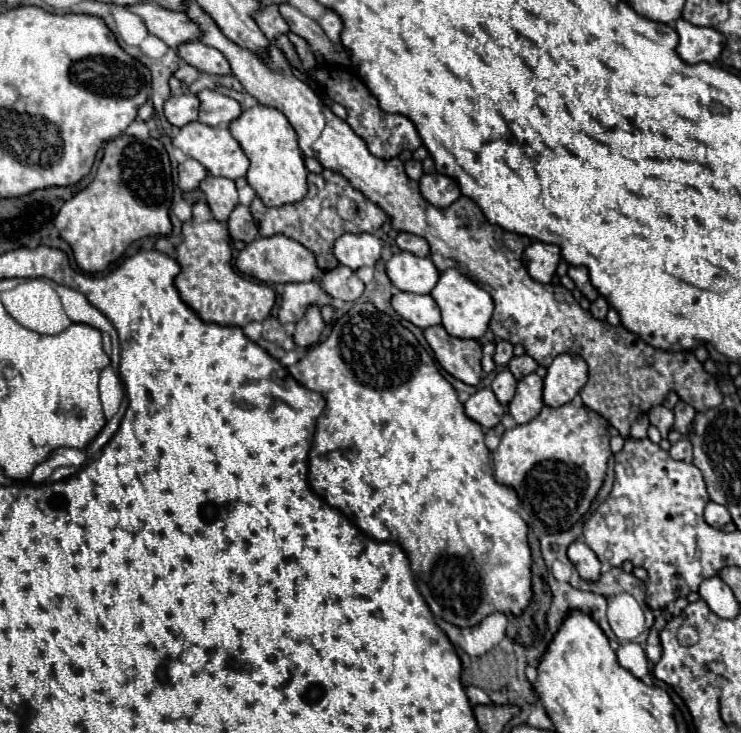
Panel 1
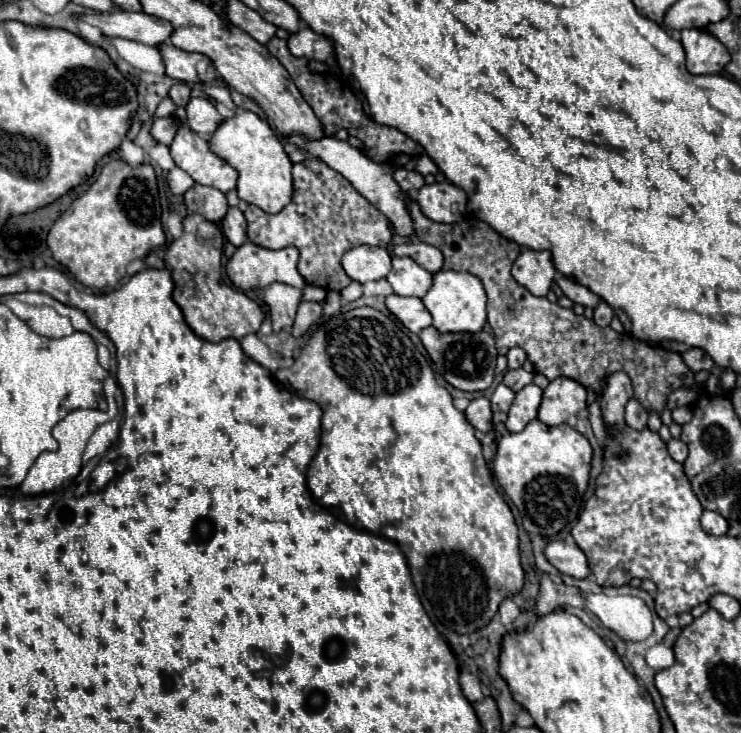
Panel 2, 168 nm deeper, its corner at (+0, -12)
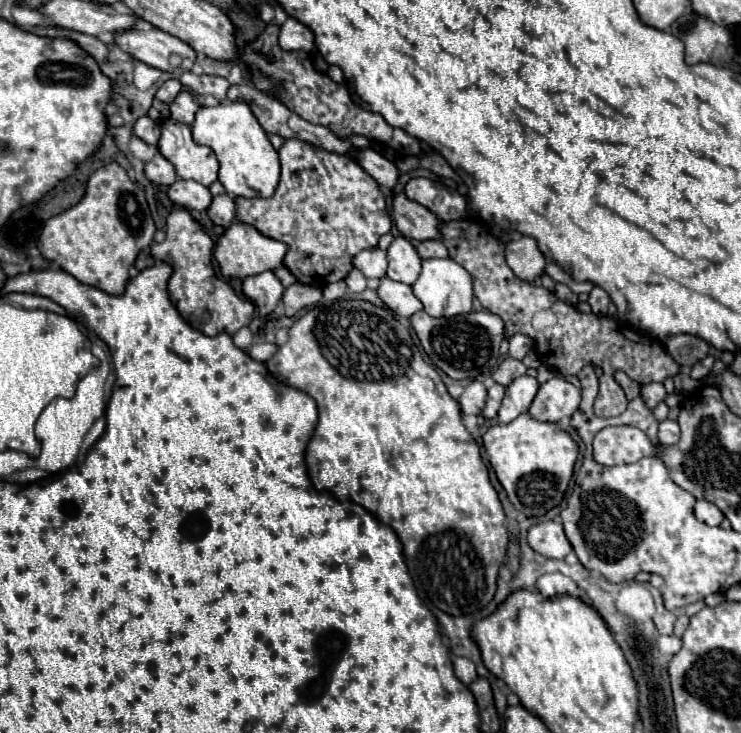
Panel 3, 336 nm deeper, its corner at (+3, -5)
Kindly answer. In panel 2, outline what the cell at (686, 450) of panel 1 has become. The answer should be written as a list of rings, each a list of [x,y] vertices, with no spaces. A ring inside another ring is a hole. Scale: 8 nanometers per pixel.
[[[670,438],[670,440],[668,440],[668,452],[670,452],[670,456],[672,456],[676,462],[684,462],[686,456],[688,456],[688,446],[686,446],[682,440]]]

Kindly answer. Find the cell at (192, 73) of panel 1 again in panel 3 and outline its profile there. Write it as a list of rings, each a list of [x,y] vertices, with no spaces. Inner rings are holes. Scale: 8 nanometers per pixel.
[[[167,79],[161,87],[159,87],[159,91],[157,91],[157,99],[159,101],[165,101],[165,103],[171,103],[179,93],[181,93],[181,83],[177,81],[177,79]]]

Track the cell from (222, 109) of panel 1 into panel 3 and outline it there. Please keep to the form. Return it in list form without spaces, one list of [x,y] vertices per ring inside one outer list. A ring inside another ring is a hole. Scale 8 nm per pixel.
[[[181,91],[177,95],[177,99],[171,103],[171,117],[175,121],[193,125],[193,117],[195,117],[197,109],[201,109],[197,97],[193,93],[189,93],[189,91]]]

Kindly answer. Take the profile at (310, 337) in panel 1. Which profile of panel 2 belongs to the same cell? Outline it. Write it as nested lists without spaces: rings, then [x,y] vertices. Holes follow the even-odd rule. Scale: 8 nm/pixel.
[[[300,302],[294,318],[292,334],[298,338],[310,330],[310,326],[322,316],[322,306],[318,302]]]

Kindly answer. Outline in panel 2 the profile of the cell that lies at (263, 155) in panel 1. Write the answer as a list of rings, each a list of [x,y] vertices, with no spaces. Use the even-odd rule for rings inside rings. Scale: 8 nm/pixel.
[[[240,110],[232,118],[224,118],[208,140],[210,150],[226,160],[238,172],[236,192],[238,198],[262,208],[268,214],[276,214],[292,200],[292,162],[280,144],[280,138],[266,120],[260,120],[254,112]]]

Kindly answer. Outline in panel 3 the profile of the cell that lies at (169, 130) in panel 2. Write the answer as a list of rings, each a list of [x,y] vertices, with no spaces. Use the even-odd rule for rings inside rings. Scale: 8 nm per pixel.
[[[145,115],[145,117],[139,117],[139,119],[135,121],[133,133],[135,133],[139,139],[143,139],[145,143],[155,145],[155,143],[159,141],[159,137],[161,137],[161,125],[159,125],[159,121],[153,121],[151,117]]]

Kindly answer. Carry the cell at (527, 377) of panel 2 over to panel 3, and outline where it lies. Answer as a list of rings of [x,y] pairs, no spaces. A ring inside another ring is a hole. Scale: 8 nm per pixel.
[[[505,357],[505,361],[499,365],[499,369],[493,373],[493,379],[501,385],[509,385],[513,379],[521,377],[527,373],[527,367],[523,365],[523,361],[513,359],[513,357]]]

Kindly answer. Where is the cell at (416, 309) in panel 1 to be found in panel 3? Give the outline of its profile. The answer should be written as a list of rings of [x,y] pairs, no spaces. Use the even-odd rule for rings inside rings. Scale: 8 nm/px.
[[[383,277],[381,279],[381,285],[377,289],[381,301],[393,309],[397,315],[403,315],[403,317],[411,317],[413,313],[421,311],[423,305],[421,301],[413,295],[411,291],[411,285],[405,285],[405,283],[397,283],[397,281],[391,281],[389,277]]]

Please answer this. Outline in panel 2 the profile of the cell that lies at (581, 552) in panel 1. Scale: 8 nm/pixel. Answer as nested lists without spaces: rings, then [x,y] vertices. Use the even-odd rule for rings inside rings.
[[[566,540],[548,542],[548,546],[544,548],[544,556],[562,574],[568,574],[574,578],[586,578],[590,574],[584,552],[576,544],[570,544]]]

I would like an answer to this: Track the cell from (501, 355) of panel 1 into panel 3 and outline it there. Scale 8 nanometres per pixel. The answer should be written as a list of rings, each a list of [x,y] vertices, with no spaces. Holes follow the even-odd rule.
[[[513,335],[511,339],[509,339],[509,355],[513,357],[513,359],[523,359],[529,351],[533,349],[533,343],[531,343],[531,339],[529,337],[525,337],[525,335]]]

